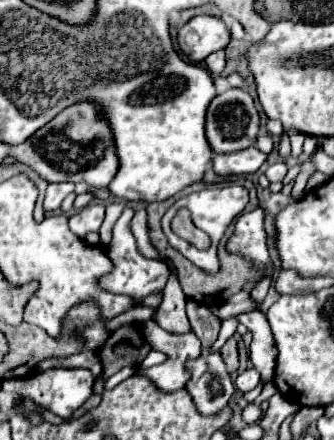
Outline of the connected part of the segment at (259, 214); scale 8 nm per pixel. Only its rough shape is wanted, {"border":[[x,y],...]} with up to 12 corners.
{"border":[[265,210],[241,214],[229,250],[273,272]]}

